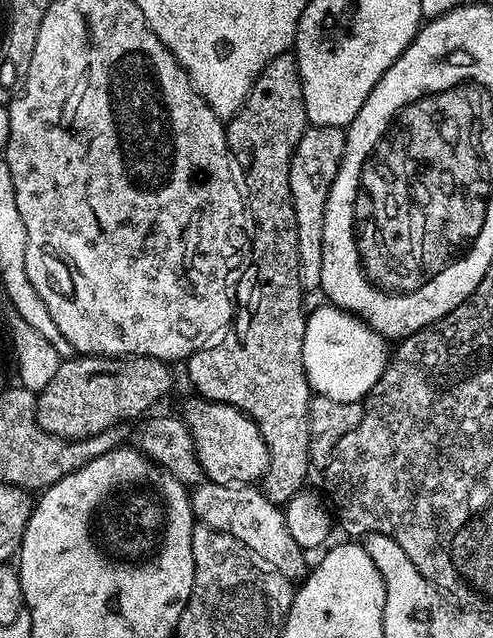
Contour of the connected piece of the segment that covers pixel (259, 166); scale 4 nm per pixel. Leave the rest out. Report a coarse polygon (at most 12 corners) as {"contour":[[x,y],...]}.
{"contour":[[298,60],[268,61],[225,124],[252,220],[234,335],[184,363],[256,421],[260,487],[307,486],[308,311],[288,181]]}

